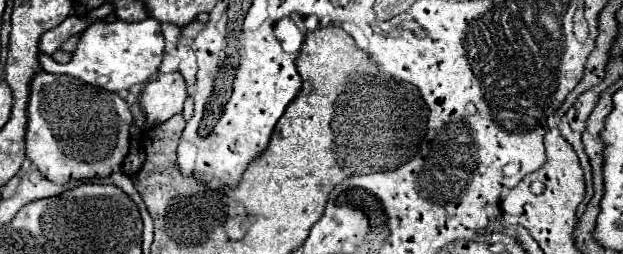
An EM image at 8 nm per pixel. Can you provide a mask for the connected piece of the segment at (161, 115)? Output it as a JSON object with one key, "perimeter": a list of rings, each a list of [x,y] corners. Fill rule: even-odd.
{"perimeter":[[[180,72],[158,74],[150,78],[140,96],[148,128],[166,122],[174,114],[180,114],[186,98],[188,98],[186,82]]]}

